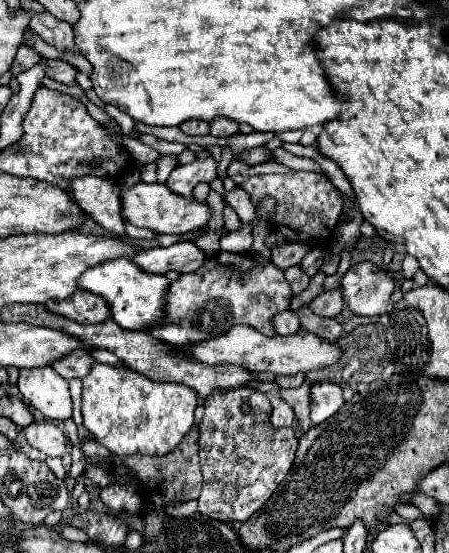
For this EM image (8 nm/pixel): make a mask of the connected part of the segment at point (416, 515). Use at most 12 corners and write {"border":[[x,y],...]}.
{"border":[[399,504],[395,512],[405,519],[421,519],[419,508]]}

